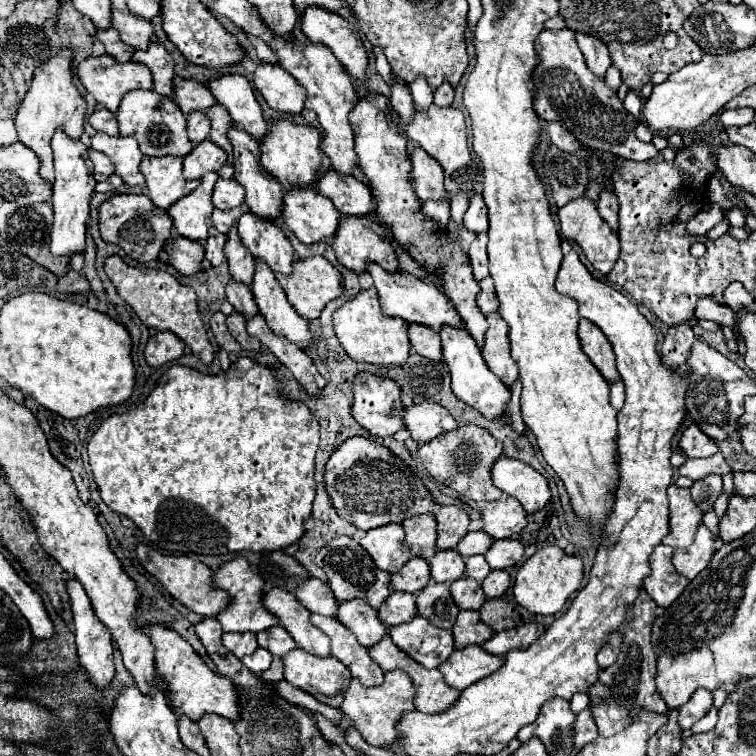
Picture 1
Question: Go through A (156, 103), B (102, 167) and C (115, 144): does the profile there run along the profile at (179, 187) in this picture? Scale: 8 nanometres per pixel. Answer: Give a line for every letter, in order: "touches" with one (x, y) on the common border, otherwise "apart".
A: touches (164, 155)
B: apart
C: touches (140, 171)

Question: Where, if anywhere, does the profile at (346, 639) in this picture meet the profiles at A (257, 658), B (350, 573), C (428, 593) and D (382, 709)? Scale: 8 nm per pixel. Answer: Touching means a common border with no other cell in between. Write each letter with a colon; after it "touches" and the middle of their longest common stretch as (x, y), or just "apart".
A: apart
B: apart
C: apart
D: touches (369, 686)

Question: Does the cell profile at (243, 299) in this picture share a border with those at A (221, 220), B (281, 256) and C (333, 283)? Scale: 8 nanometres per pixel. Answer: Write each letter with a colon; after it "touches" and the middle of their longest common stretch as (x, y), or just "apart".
A: apart
B: apart
C: apart

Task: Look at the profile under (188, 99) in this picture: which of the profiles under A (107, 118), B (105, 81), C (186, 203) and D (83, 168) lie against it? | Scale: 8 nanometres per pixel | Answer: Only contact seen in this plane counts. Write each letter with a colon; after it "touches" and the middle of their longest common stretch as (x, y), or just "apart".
A: apart
B: apart
C: apart
D: apart

